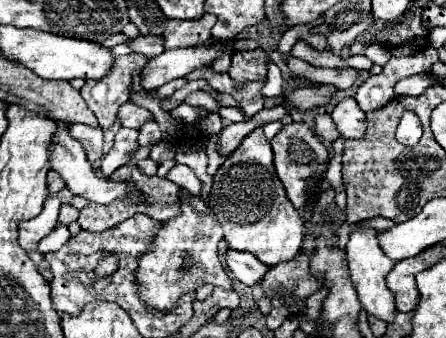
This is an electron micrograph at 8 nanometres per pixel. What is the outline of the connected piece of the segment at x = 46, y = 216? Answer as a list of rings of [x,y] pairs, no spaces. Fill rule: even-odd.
[[[56,195],[48,197],[44,201],[44,209],[38,217],[30,219],[28,223],[20,223],[20,245],[26,251],[34,251],[38,247],[38,243],[42,241],[42,237],[46,237],[50,233],[50,229],[54,229],[54,225],[58,223],[58,209],[60,209],[60,199]]]

